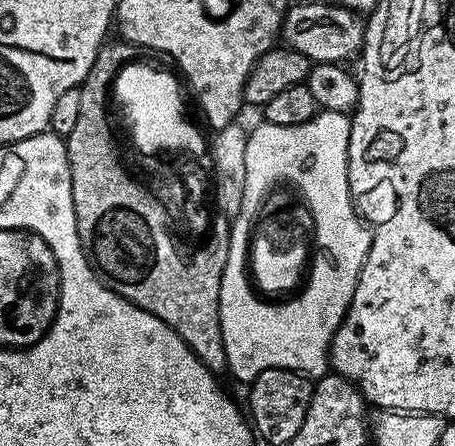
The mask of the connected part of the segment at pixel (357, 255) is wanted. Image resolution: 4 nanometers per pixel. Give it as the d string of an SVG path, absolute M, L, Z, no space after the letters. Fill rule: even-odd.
M321 110L311 120L307 120L307 124L260 124L249 130L243 204L231 222L229 265L223 268L219 292L227 370L242 384L252 382L259 376L259 372L271 368L296 370L313 380L330 369L329 346L333 342L333 333L349 311L355 284L373 239L370 227L353 206L353 197L349 191L347 168L350 121L350 115ZM282 184L295 188L296 193L305 199L313 214L315 242L321 245L321 251L312 255L311 269L304 283L305 291L298 298L273 307L271 303L260 302L256 298L258 295L247 273L247 259L261 204Z

